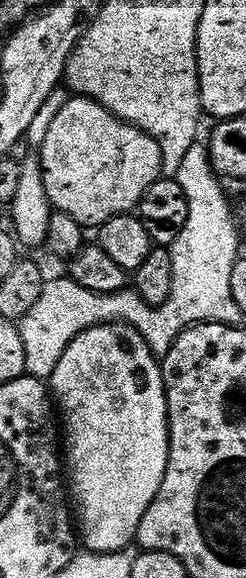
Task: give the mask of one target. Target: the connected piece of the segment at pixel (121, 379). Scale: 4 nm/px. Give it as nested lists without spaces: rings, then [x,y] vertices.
[[[100,324],[84,330],[72,342],[71,347],[61,356],[57,368],[49,379],[50,389],[57,399],[57,410],[63,413],[63,426],[67,429],[67,450],[65,446],[65,470],[69,475],[69,490],[73,495],[73,506],[77,511],[77,518],[83,521],[81,526],[81,542],[88,551],[96,556],[115,556],[126,548],[130,542],[134,543],[139,536],[139,525],[145,512],[153,504],[157,492],[163,483],[167,471],[167,452],[169,449],[169,435],[167,432],[167,393],[163,387],[163,372],[156,355],[147,346],[147,340],[138,330],[127,324]]]

